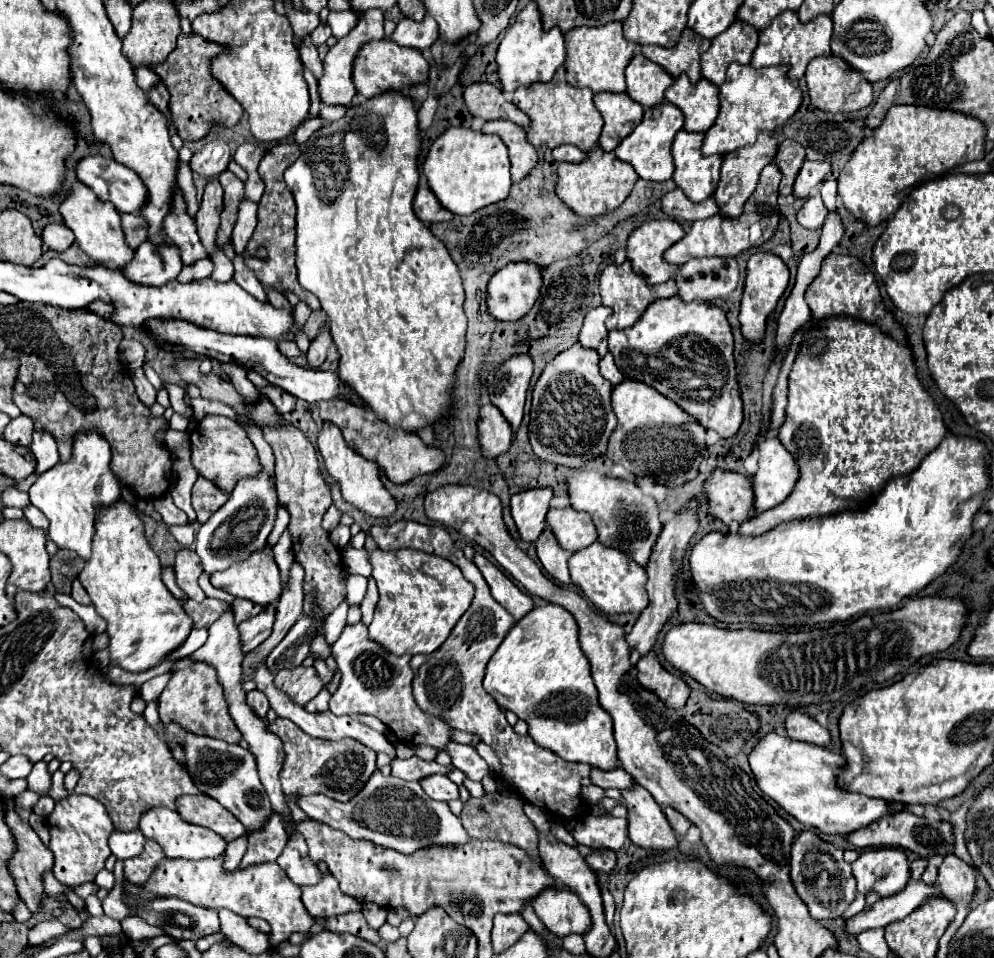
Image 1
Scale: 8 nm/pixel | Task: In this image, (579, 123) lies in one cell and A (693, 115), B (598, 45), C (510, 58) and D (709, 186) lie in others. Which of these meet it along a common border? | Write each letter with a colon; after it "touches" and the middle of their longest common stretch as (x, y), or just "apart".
A: apart
B: touches (575, 85)
C: touches (537, 81)
D: apart

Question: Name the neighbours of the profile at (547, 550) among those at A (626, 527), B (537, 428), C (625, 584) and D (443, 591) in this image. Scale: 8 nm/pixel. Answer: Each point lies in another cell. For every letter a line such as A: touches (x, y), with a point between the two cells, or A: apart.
A: apart
B: apart
C: touches (568, 567)
D: apart

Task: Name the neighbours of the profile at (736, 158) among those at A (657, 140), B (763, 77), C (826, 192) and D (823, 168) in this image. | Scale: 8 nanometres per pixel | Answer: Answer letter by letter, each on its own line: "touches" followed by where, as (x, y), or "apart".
A: apart
B: touches (750, 143)
C: apart
D: apart

